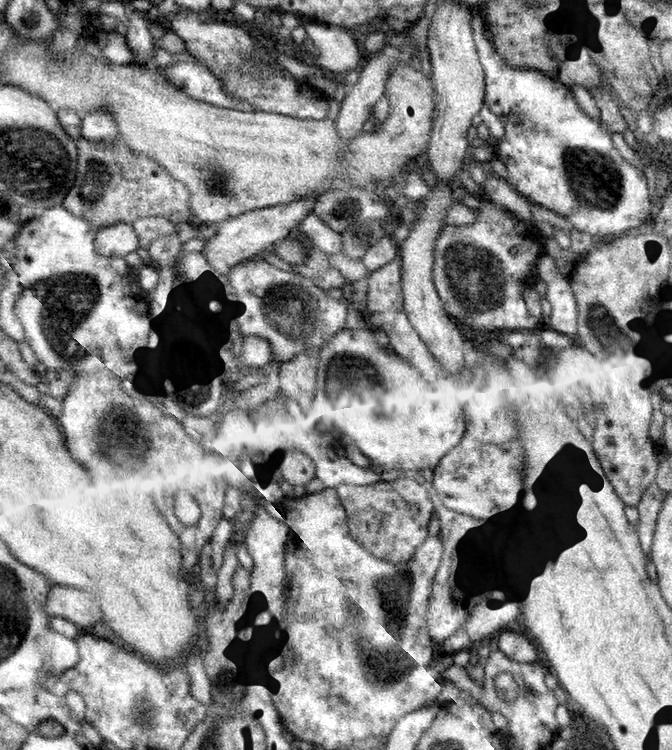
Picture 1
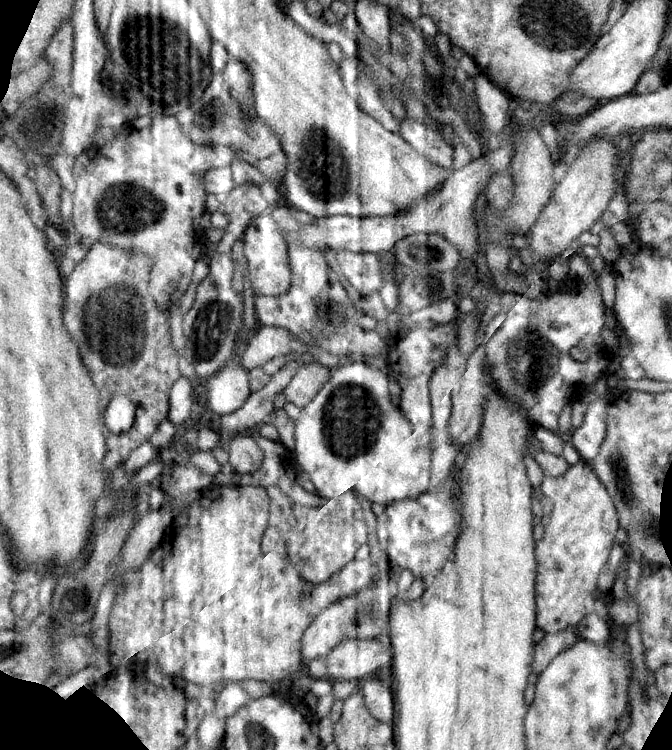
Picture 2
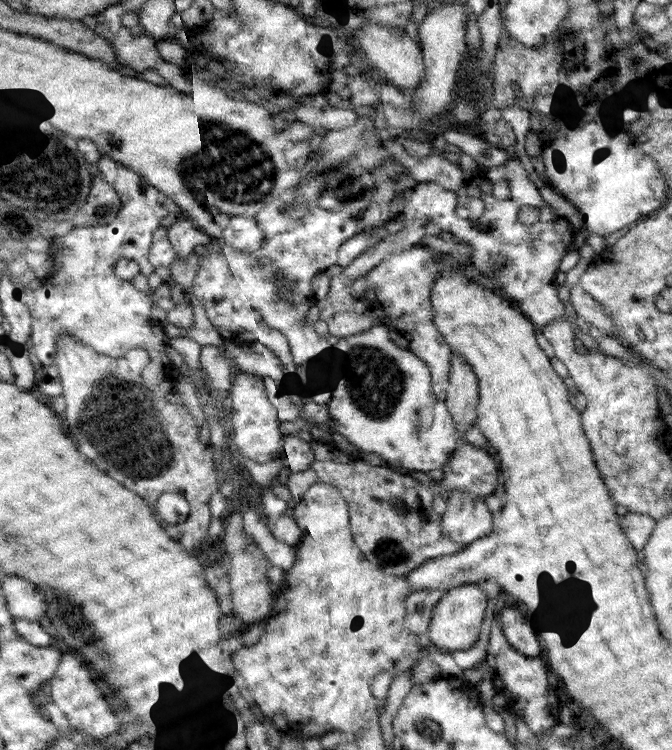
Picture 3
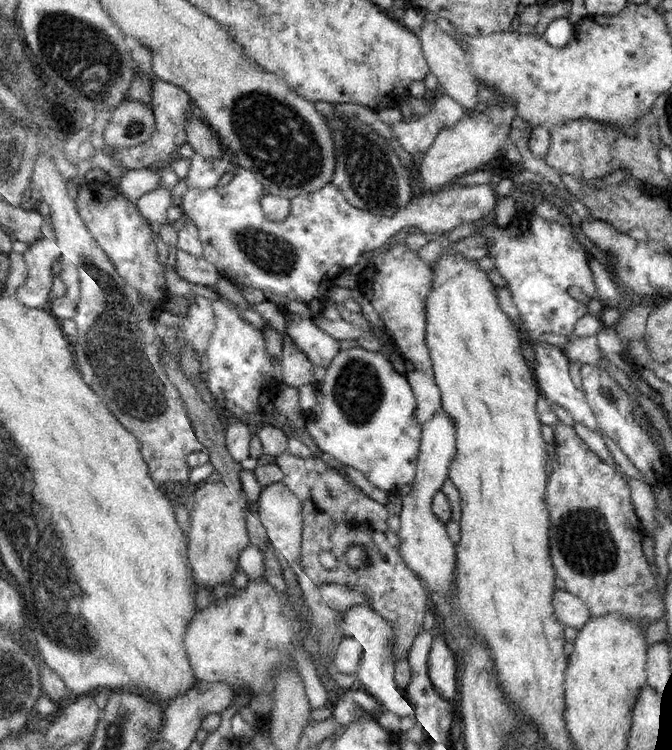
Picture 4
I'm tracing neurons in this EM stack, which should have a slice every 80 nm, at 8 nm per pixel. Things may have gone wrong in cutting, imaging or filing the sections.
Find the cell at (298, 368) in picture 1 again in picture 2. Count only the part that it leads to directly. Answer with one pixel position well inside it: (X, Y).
(308, 382)

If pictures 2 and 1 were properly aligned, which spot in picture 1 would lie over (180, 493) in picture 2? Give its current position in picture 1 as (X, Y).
(275, 548)

